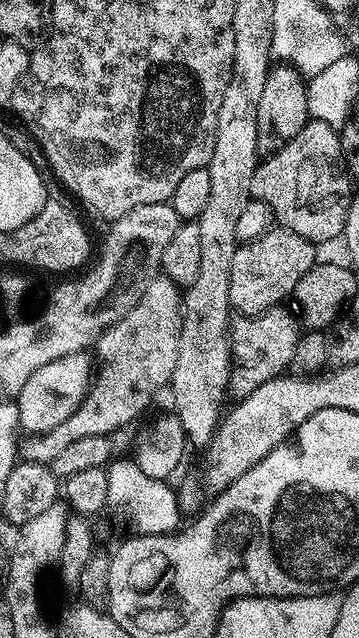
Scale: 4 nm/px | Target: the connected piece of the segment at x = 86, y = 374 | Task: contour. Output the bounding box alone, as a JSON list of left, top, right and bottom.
[16,352,92,434]

